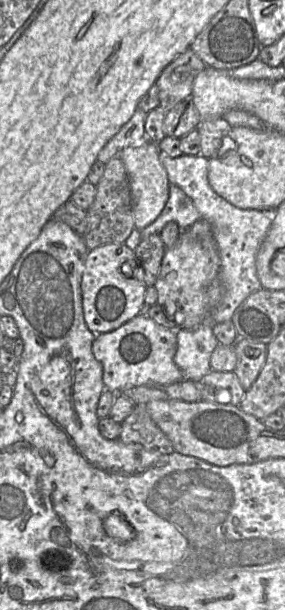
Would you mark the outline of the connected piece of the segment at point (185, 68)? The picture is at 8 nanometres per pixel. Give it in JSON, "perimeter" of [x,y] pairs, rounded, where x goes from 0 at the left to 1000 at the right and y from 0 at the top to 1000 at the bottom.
{"perimeter":[[[667,79],[625,90],[575,111],[547,133],[558,146],[558,175],[589,182],[670,159],[681,131],[723,110]]]}

